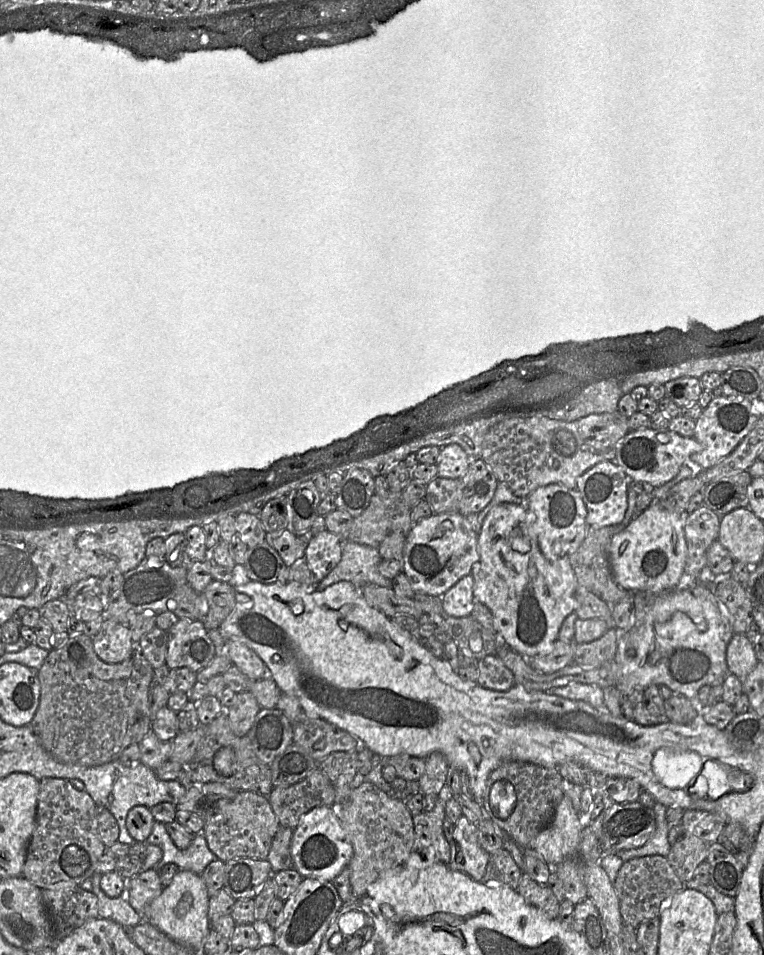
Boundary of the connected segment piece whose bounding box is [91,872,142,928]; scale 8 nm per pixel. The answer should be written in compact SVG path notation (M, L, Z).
M95 872L92 879L92 892L98 898L98 916L117 922L124 928L133 928L142 922L142 917L126 900L125 890L117 898L108 897L100 887L103 874Z

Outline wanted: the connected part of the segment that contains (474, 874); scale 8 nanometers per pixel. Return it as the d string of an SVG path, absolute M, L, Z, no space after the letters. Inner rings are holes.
M462 815L453 831L448 866L454 871L467 874L475 881L481 881L489 859L490 854L478 842L477 825Z

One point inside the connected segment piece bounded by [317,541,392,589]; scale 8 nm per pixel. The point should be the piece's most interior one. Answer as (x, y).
(359, 565)

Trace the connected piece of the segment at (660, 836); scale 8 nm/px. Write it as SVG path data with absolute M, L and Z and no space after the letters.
M656 802L653 808L656 829L652 837L641 847L616 853L624 862L639 857L659 855L667 858L671 845L668 840L669 827L666 821L667 807Z

